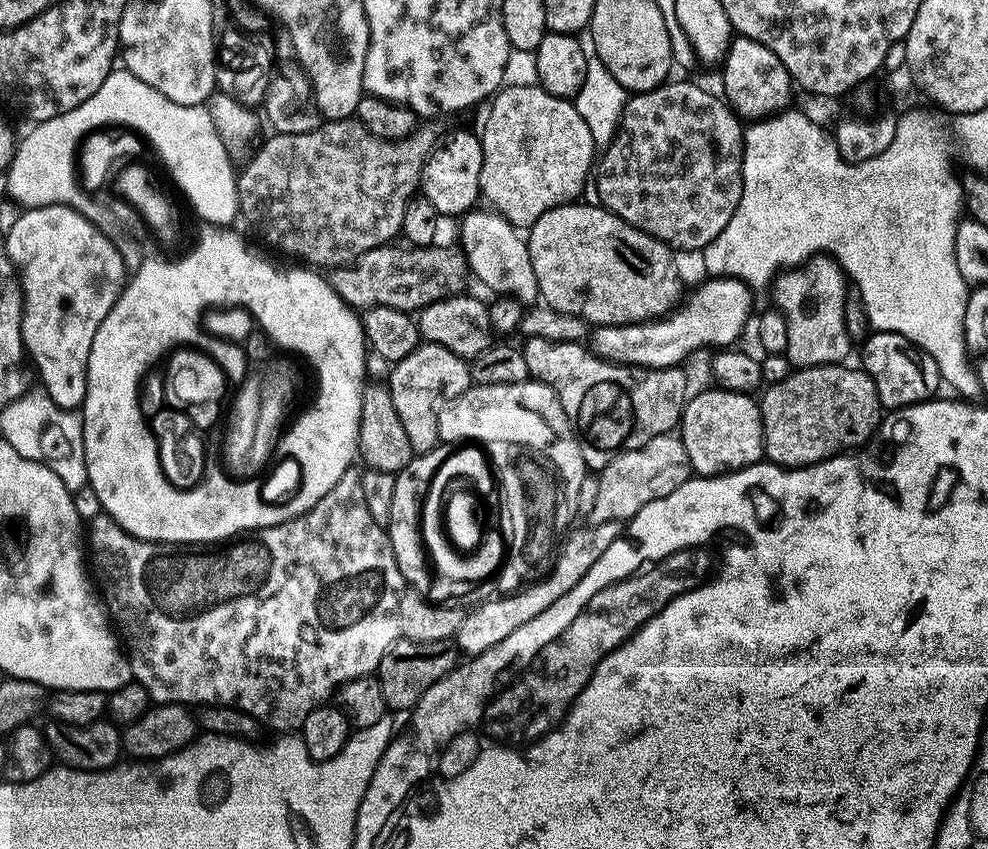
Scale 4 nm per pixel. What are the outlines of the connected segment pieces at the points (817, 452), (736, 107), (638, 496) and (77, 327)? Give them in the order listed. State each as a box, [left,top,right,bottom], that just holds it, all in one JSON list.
[[759,363,882,468],[722,34,794,118],[586,434,693,524],[6,204,126,410]]

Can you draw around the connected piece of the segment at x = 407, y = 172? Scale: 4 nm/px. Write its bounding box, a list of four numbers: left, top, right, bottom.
[236,118,434,270]

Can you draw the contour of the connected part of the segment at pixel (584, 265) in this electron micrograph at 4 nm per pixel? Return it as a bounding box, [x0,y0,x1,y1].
[527,203,681,326]

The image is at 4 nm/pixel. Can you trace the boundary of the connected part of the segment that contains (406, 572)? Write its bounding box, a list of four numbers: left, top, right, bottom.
[386,442,453,592]

